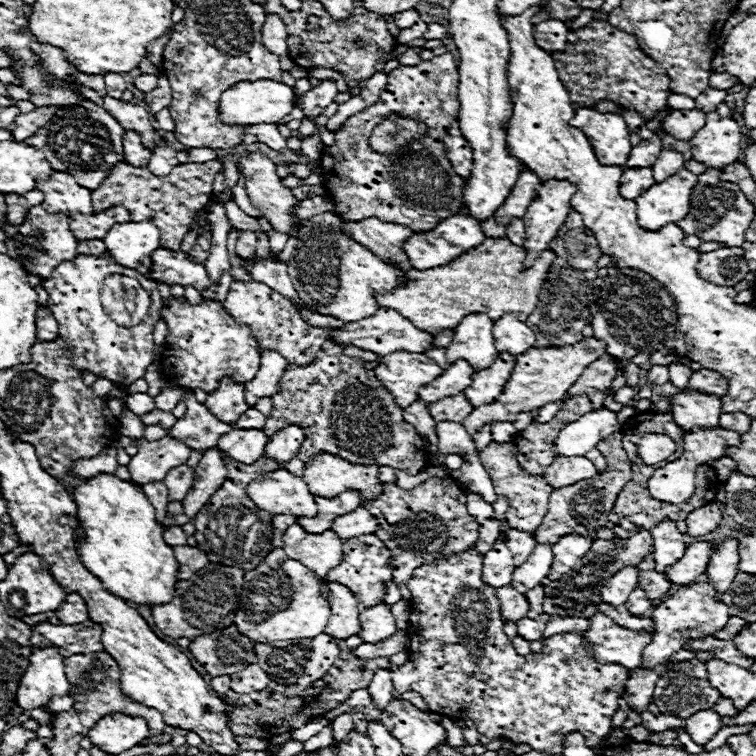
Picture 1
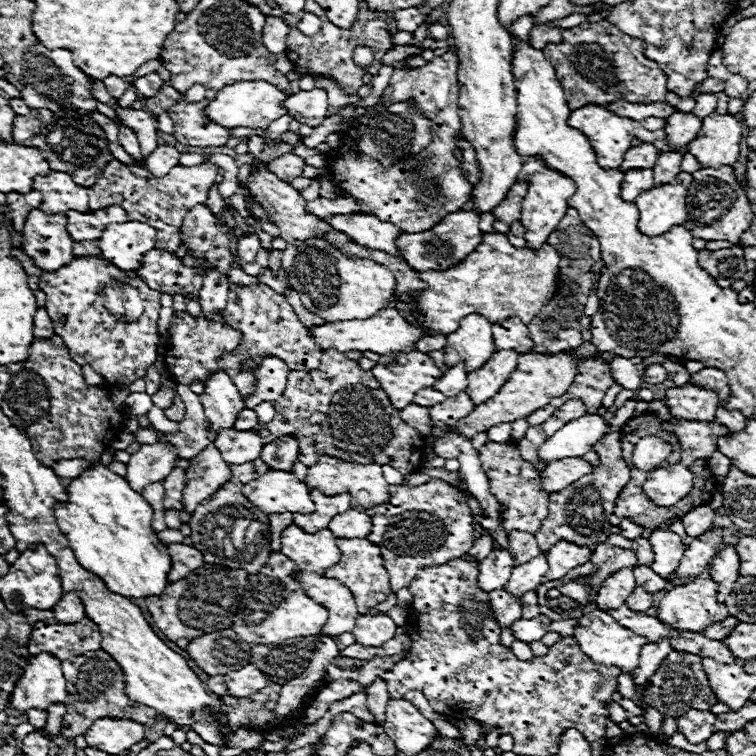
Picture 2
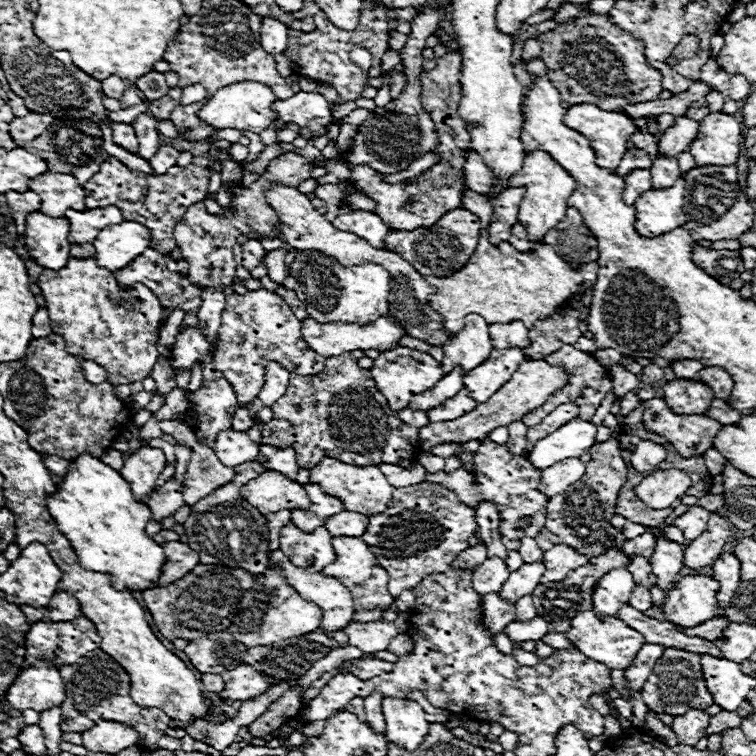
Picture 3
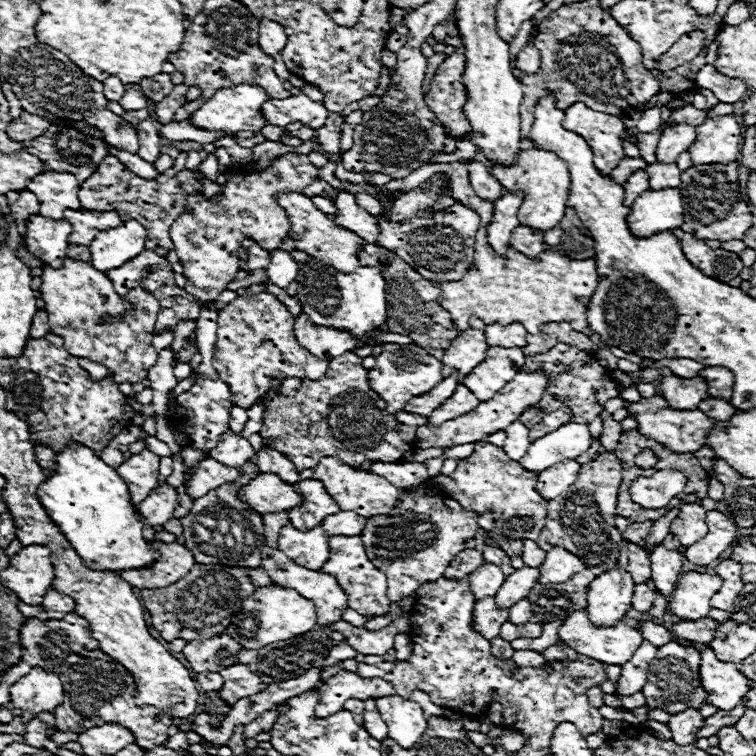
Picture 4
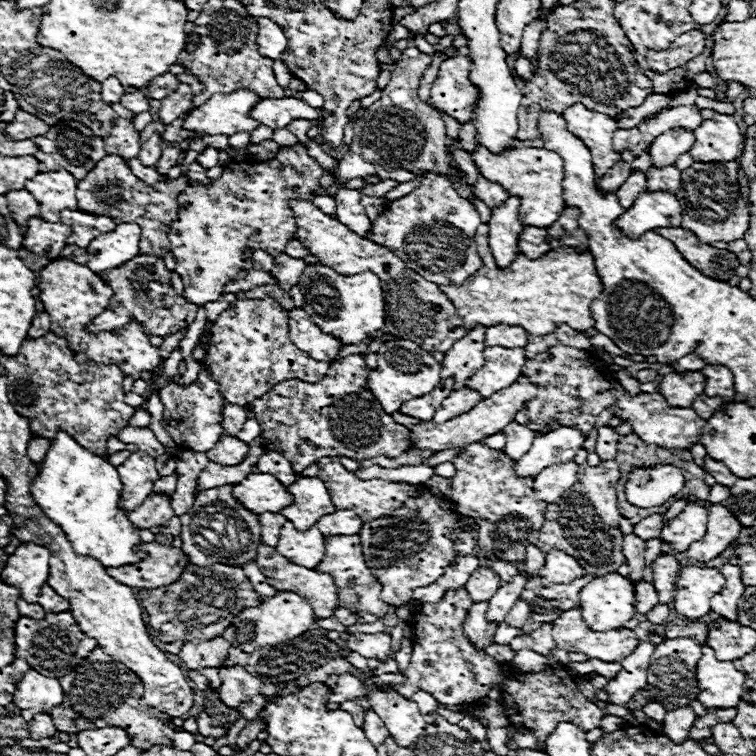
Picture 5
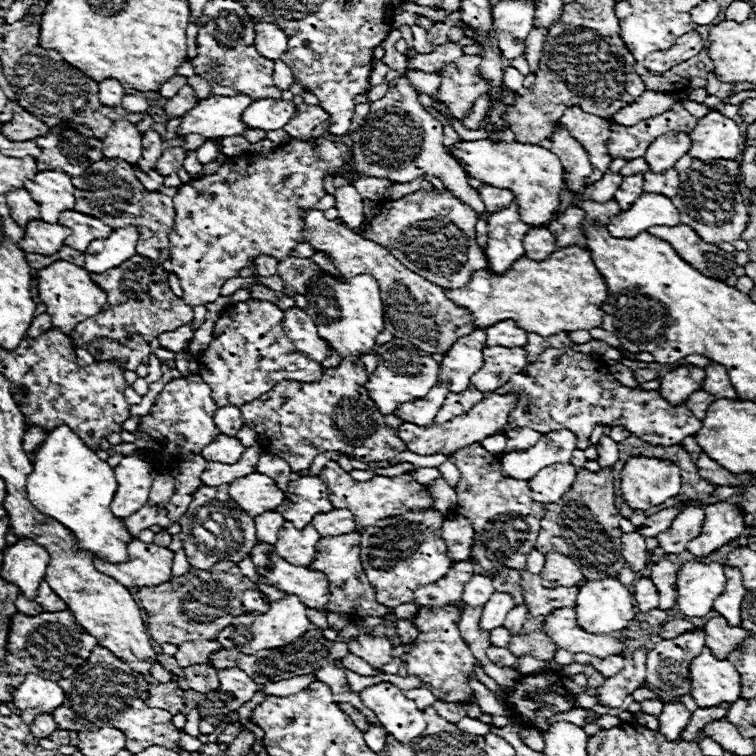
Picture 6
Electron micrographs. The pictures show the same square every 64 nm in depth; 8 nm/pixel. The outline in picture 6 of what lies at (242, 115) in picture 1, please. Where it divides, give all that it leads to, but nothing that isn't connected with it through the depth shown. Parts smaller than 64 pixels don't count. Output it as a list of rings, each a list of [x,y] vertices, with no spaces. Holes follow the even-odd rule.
[[[210,96],[200,100],[192,110],[180,116],[180,126],[176,132],[180,136],[186,134],[200,134],[206,138],[226,138],[236,136],[248,130],[240,116],[244,108],[252,104],[250,96]]]

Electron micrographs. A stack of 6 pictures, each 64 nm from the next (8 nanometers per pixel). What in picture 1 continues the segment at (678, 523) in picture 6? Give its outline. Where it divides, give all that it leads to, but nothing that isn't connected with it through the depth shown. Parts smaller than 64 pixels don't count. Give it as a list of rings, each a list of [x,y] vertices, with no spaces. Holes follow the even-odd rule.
[[[706,504],[704,508],[696,508],[696,512],[690,512],[686,516],[686,526],[688,526],[688,536],[704,536],[712,532],[722,520],[720,508],[714,504]]]

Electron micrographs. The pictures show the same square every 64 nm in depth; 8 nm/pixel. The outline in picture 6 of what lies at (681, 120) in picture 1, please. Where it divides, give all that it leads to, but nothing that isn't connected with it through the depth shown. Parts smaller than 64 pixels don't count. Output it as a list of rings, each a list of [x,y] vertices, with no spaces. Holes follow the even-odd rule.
[[[670,132],[652,142],[648,152],[644,154],[644,160],[648,164],[648,170],[652,172],[664,172],[664,168],[672,168],[680,156],[684,156],[690,148],[688,134],[684,132]]]

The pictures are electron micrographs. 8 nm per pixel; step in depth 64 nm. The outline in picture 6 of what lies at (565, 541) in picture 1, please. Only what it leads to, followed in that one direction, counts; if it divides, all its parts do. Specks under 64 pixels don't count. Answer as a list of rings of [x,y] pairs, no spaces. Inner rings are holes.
[[[556,552],[546,554],[546,564],[544,564],[544,570],[540,572],[540,576],[544,580],[544,586],[548,586],[548,588],[552,588],[552,586],[554,588],[556,586],[572,588],[572,586],[584,582],[584,576],[578,570],[578,566],[572,564],[572,560],[568,556],[562,556]]]

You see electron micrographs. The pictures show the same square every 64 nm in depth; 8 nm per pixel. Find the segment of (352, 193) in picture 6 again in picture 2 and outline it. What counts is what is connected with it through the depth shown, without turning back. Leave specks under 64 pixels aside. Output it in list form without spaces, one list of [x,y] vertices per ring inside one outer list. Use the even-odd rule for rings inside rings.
[[[336,214],[330,220],[332,228],[348,234],[352,240],[372,248],[390,252],[392,256],[400,256],[394,238],[402,232],[390,222],[380,222],[372,214]]]

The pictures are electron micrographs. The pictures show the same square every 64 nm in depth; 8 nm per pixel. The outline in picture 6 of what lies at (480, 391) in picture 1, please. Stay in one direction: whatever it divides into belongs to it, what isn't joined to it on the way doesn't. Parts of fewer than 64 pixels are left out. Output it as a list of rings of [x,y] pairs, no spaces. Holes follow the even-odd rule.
[[[484,346],[484,368],[472,376],[470,384],[478,390],[494,392],[504,386],[514,374],[520,374],[528,364],[528,356],[524,348],[500,348],[500,346]]]

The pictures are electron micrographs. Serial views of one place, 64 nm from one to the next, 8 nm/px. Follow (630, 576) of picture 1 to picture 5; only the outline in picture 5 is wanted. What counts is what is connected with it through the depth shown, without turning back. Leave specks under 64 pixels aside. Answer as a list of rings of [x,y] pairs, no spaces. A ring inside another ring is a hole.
[[[616,572],[594,578],[580,592],[580,612],[596,632],[622,628],[636,614],[634,602],[634,586]]]

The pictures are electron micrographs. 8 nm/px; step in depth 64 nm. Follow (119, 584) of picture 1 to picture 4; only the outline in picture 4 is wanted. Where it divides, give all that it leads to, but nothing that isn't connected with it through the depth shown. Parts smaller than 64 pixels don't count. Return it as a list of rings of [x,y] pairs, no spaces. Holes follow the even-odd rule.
[[[68,444],[60,454],[56,454],[56,470],[48,472],[48,480],[38,486],[36,494],[52,522],[58,524],[86,566],[96,570],[124,570],[142,568],[158,558],[158,552],[154,552],[142,536],[142,522],[136,520],[136,508],[130,504],[126,482],[118,476],[116,468],[104,464],[90,448],[84,448],[82,444]]]

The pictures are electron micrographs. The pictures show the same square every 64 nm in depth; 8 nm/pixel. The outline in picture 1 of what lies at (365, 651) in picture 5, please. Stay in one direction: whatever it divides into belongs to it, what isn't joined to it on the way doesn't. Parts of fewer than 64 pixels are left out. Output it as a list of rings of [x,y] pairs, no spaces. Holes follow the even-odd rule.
[[[378,604],[360,612],[360,622],[364,622],[364,628],[360,632],[360,638],[364,644],[382,642],[396,632],[394,616],[390,608],[386,608],[386,604]]]

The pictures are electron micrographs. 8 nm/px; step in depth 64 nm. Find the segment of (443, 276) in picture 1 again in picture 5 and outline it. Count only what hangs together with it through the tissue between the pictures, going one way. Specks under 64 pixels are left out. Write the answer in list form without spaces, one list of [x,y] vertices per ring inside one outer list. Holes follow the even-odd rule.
[[[482,222],[476,232],[478,252],[484,260],[480,272],[468,278],[462,286],[444,288],[446,296],[456,306],[456,312],[462,316],[466,328],[474,328],[478,324],[492,326],[502,322],[522,326],[532,336],[546,336],[554,332],[554,328],[560,324],[568,324],[576,330],[594,328],[590,304],[602,294],[604,286],[590,252],[578,252],[576,248],[560,248],[560,252],[550,250],[538,260],[528,260],[524,254],[520,254],[510,264],[514,268],[498,268],[490,254],[486,232],[488,226]]]

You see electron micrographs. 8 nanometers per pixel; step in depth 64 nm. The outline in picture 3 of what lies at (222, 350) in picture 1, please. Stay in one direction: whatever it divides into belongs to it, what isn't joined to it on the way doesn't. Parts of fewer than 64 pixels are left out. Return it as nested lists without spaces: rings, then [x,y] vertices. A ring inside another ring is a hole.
[[[186,328],[178,332],[176,344],[170,352],[170,364],[172,368],[192,368],[196,360],[202,362],[202,358],[208,354],[210,344],[206,338],[200,334],[198,328]]]

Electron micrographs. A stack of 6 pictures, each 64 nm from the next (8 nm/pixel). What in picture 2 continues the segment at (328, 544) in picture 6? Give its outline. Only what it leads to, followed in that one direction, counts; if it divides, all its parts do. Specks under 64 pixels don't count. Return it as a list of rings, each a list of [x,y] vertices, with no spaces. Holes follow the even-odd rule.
[[[336,538],[336,546],[340,548],[342,556],[340,556],[338,564],[328,568],[326,576],[336,578],[344,586],[350,588],[360,614],[366,612],[368,608],[374,608],[376,604],[384,602],[390,596],[390,576],[388,576],[386,568],[382,566],[380,548],[372,542],[368,542],[366,538]]]

